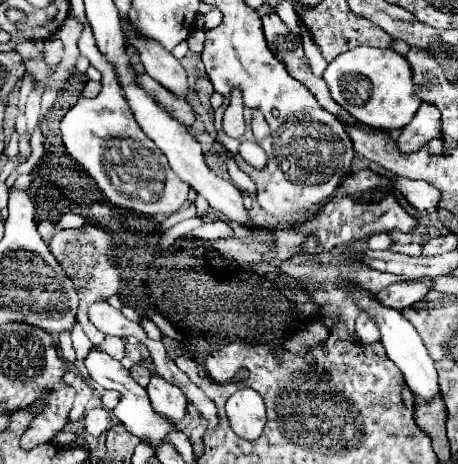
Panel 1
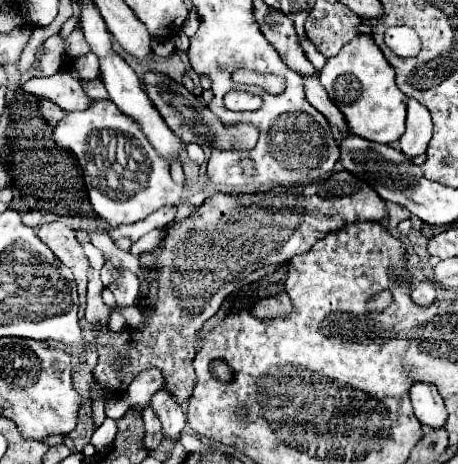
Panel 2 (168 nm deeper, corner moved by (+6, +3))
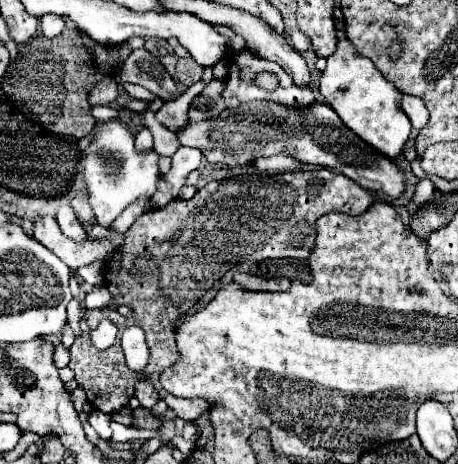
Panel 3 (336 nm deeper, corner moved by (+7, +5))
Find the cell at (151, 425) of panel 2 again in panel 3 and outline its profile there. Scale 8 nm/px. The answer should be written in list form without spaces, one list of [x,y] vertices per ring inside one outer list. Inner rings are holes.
[[[145,379],[137,381],[137,385],[135,385],[135,397],[141,401],[141,407],[145,407],[145,409],[153,409],[155,403],[159,401],[157,389],[153,387],[151,381],[145,381]]]

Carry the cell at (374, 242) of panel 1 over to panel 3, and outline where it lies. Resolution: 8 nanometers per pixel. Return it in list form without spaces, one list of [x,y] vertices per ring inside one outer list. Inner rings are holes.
[[[421,179],[421,183],[417,183],[413,201],[407,205],[407,211],[415,213],[415,209],[421,207],[425,201],[429,201],[433,195],[435,195],[435,187],[433,187],[433,183],[431,183],[429,179]]]

